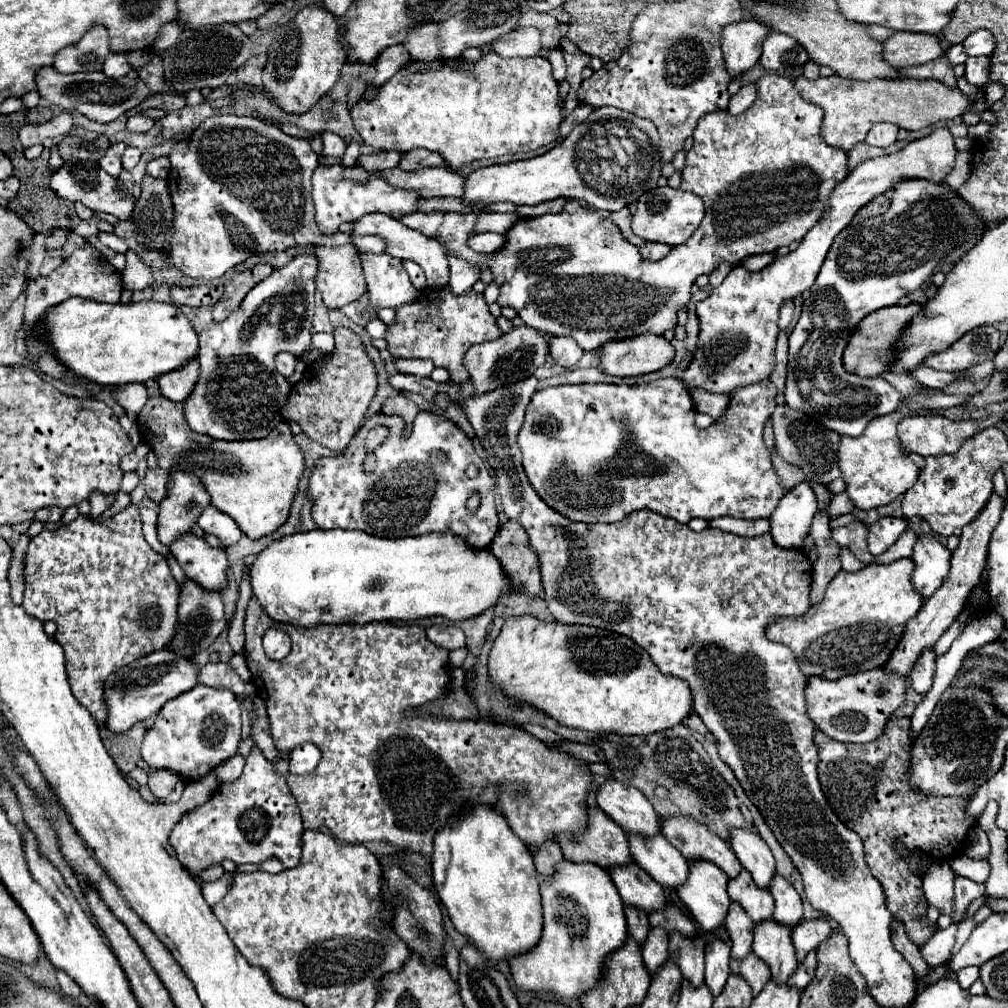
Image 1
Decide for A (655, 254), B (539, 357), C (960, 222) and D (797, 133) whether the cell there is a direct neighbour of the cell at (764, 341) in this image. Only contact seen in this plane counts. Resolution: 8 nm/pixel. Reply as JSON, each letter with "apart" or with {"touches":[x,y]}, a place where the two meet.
{"A":"apart","B":"apart","C":{"touches":[824,258]},"D":{"touches":[825,208]}}

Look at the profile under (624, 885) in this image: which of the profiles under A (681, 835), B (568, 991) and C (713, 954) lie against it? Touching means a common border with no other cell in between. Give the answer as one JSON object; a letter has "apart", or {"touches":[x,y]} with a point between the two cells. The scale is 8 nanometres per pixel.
{"A":"apart","B":{"touches":[615,886]},"C":"apart"}

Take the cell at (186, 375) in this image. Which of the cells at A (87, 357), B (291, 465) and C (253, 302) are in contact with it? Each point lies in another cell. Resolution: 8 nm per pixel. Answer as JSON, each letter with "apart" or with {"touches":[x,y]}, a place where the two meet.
{"A":{"touches":[175,371]},"B":{"touches":[164,395]},"C":{"touches":[198,379]}}

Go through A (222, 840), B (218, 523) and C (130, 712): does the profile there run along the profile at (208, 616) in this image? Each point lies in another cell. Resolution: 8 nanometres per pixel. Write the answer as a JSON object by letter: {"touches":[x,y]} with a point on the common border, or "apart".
{"A":"apart","B":"apart","C":{"touches":[178,655]}}

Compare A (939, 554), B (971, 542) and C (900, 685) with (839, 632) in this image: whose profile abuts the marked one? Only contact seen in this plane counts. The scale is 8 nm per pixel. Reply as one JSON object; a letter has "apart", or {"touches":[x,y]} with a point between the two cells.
{"A":{"touches":[912,581]},"B":{"touches":[903,633]},"C":{"touches":[846,675]}}

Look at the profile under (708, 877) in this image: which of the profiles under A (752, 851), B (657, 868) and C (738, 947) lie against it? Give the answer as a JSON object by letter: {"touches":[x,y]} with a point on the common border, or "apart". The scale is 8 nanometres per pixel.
{"A":"apart","B":{"touches":[686,875]},"C":{"touches":[727,912]}}

